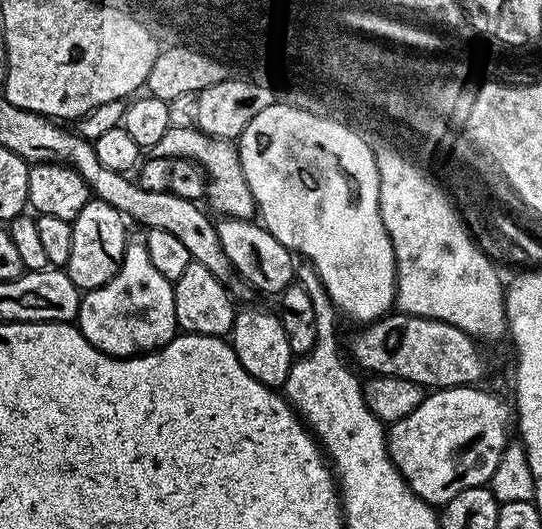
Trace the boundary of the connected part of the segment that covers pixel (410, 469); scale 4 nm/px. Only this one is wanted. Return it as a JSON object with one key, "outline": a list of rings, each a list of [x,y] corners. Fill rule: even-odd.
{"outline":[[[473,384],[435,388],[427,392],[426,398],[422,400],[420,407],[416,407],[416,411],[412,411],[412,415],[404,415],[404,419],[389,426],[386,446],[390,458],[411,491],[429,505],[443,507],[455,499],[460,491],[489,486],[496,471],[496,463],[500,463],[500,455],[508,444],[506,428],[509,425],[511,428],[512,425],[512,409],[507,402],[506,405],[500,398],[485,393],[482,387],[475,387]]]}

